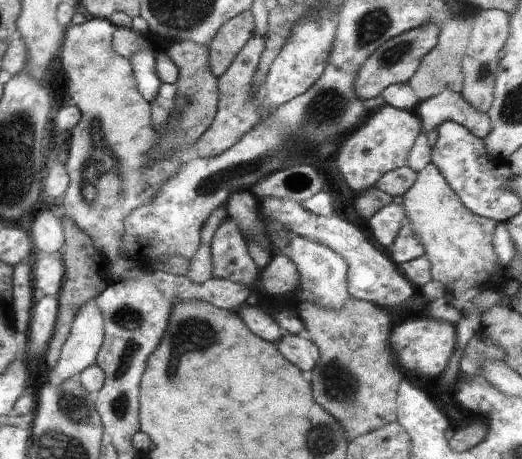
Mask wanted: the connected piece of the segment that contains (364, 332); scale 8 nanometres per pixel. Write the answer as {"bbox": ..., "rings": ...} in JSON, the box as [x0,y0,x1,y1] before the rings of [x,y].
{"bbox":[298,297,405,442],"rings":[[[351,297],[341,309],[333,310],[305,301],[299,305],[298,314],[309,332],[309,340],[317,346],[320,352],[319,362],[313,370],[313,396],[317,404],[321,404],[329,414],[333,414],[343,428],[347,430],[347,442],[355,440],[357,436],[369,434],[377,428],[397,421],[397,391],[399,385],[405,382],[403,373],[397,372],[391,366],[391,334],[393,320],[385,309],[367,300]]]}

